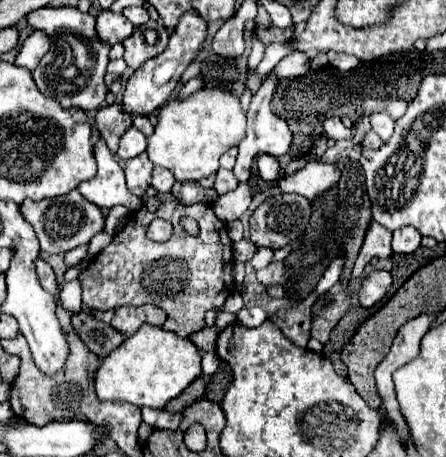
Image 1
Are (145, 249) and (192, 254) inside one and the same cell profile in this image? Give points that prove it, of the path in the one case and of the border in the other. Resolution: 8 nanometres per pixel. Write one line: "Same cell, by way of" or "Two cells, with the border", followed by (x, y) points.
Same cell, by way of (169, 252)

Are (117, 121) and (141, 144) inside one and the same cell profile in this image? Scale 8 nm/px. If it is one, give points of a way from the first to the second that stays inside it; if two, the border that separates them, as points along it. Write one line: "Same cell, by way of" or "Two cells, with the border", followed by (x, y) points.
Two cells, with the border (116, 155), (117, 150), (119, 149), (119, 140), (121, 139), (121, 136), (123, 136), (123, 134), (126, 132), (126, 129), (129, 129), (132, 125)

